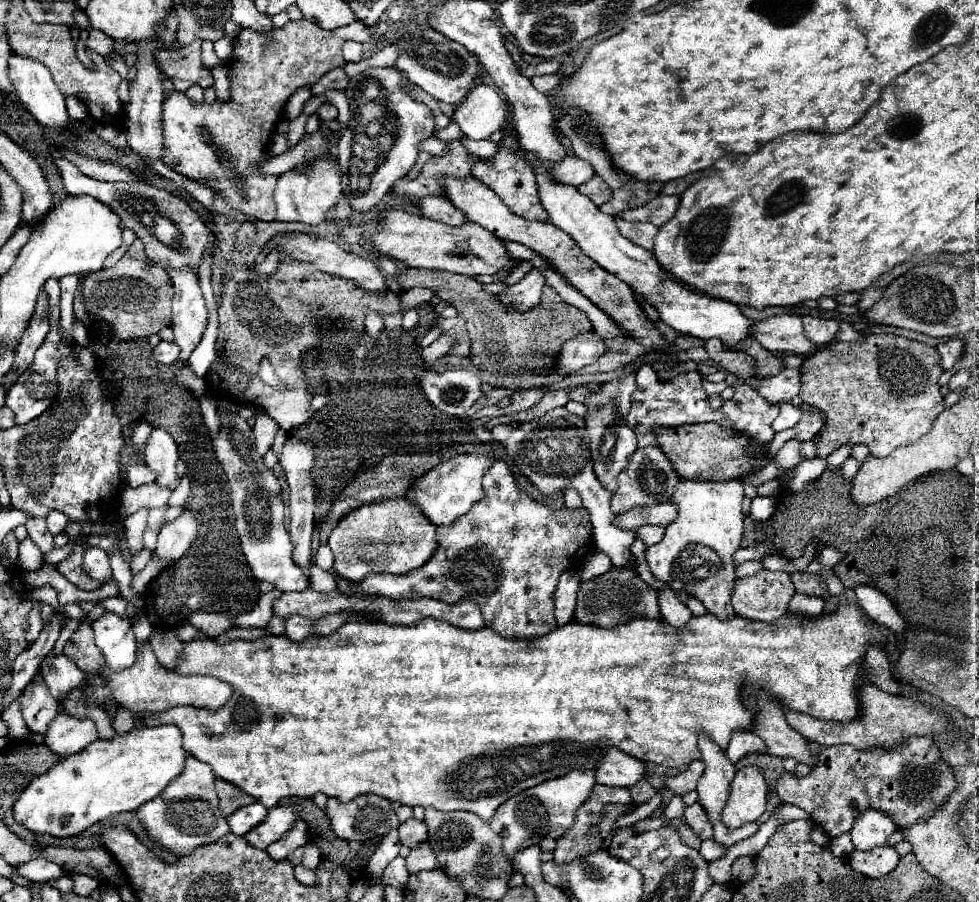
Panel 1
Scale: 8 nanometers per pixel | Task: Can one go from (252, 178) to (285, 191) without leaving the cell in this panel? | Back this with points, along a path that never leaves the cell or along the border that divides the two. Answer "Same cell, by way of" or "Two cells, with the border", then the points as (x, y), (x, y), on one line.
Two cells, with the border (275, 220), (275, 202), (273, 199), (273, 195), (275, 192), (275, 187), (277, 186), (277, 179), (279, 178), (279, 175)

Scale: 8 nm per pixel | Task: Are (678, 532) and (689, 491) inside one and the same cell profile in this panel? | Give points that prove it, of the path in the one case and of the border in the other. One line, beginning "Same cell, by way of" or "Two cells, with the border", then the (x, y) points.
Same cell, by way of (678, 525)

